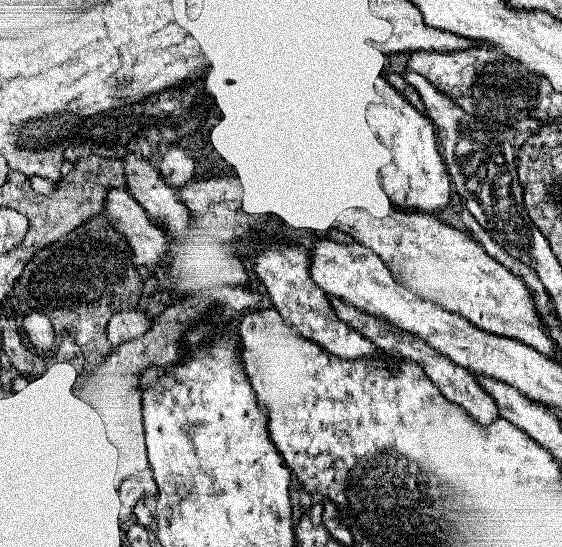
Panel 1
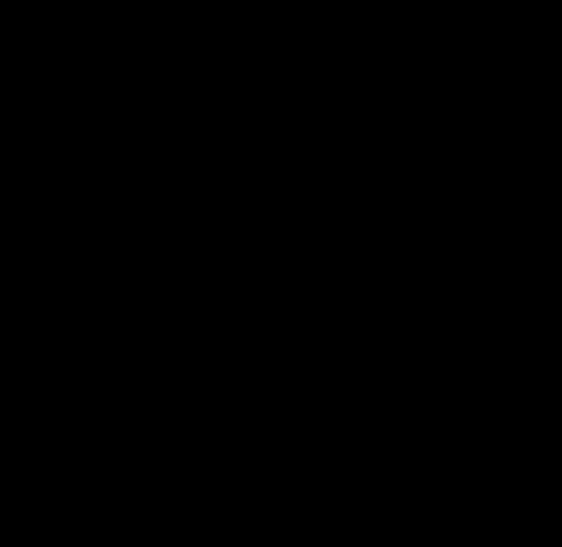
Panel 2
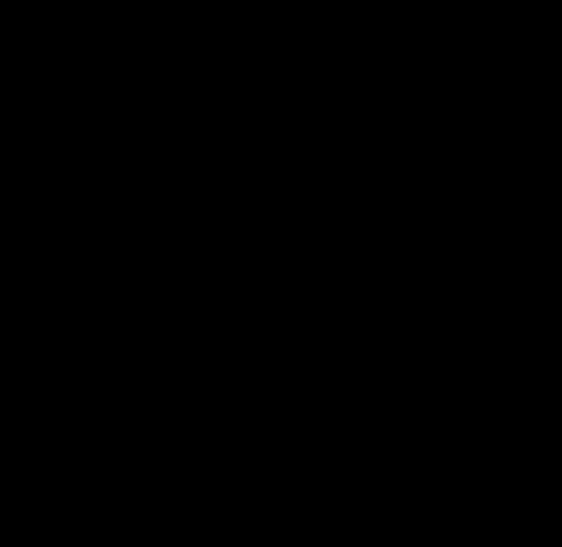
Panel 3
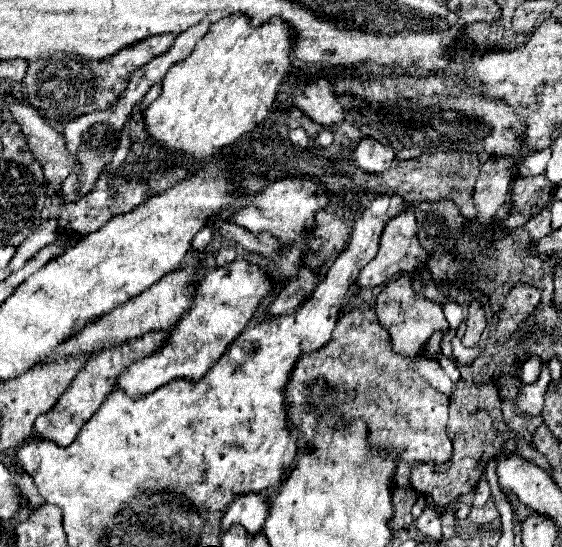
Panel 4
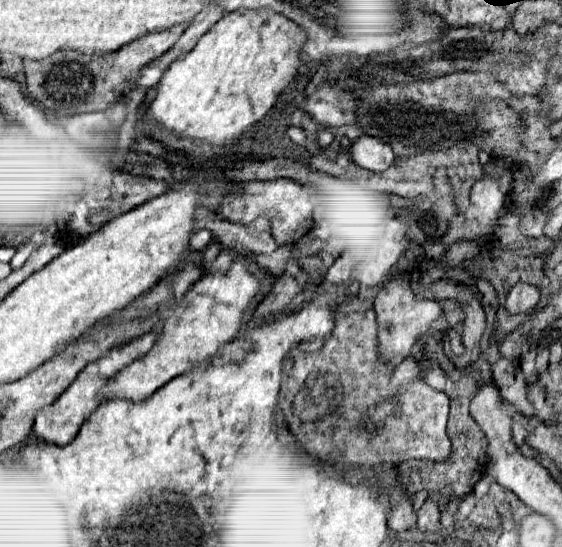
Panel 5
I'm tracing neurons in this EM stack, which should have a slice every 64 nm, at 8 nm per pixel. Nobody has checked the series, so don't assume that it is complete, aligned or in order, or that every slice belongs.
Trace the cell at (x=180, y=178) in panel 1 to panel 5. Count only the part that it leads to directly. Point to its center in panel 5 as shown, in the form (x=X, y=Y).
(x=369, y=153)

